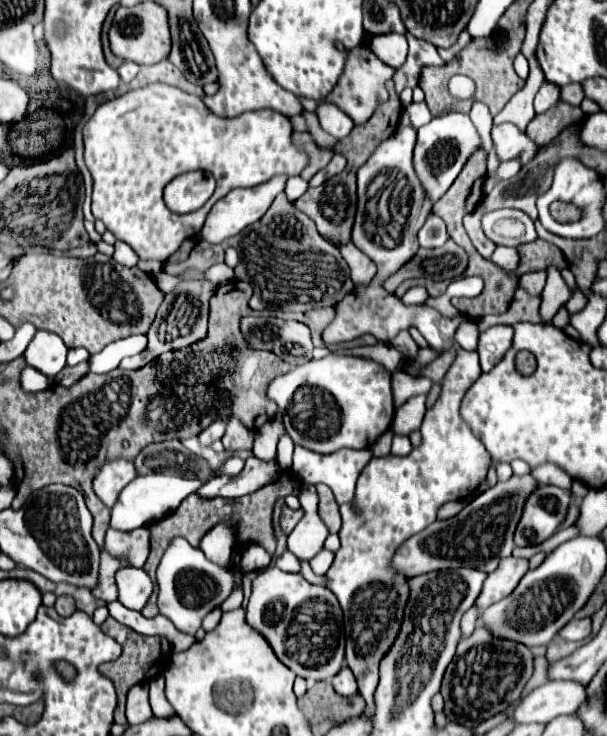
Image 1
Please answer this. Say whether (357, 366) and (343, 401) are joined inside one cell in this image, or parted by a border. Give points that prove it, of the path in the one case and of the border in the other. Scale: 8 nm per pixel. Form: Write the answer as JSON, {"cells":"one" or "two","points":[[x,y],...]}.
{"cells":"one","points":[[356,384]]}

